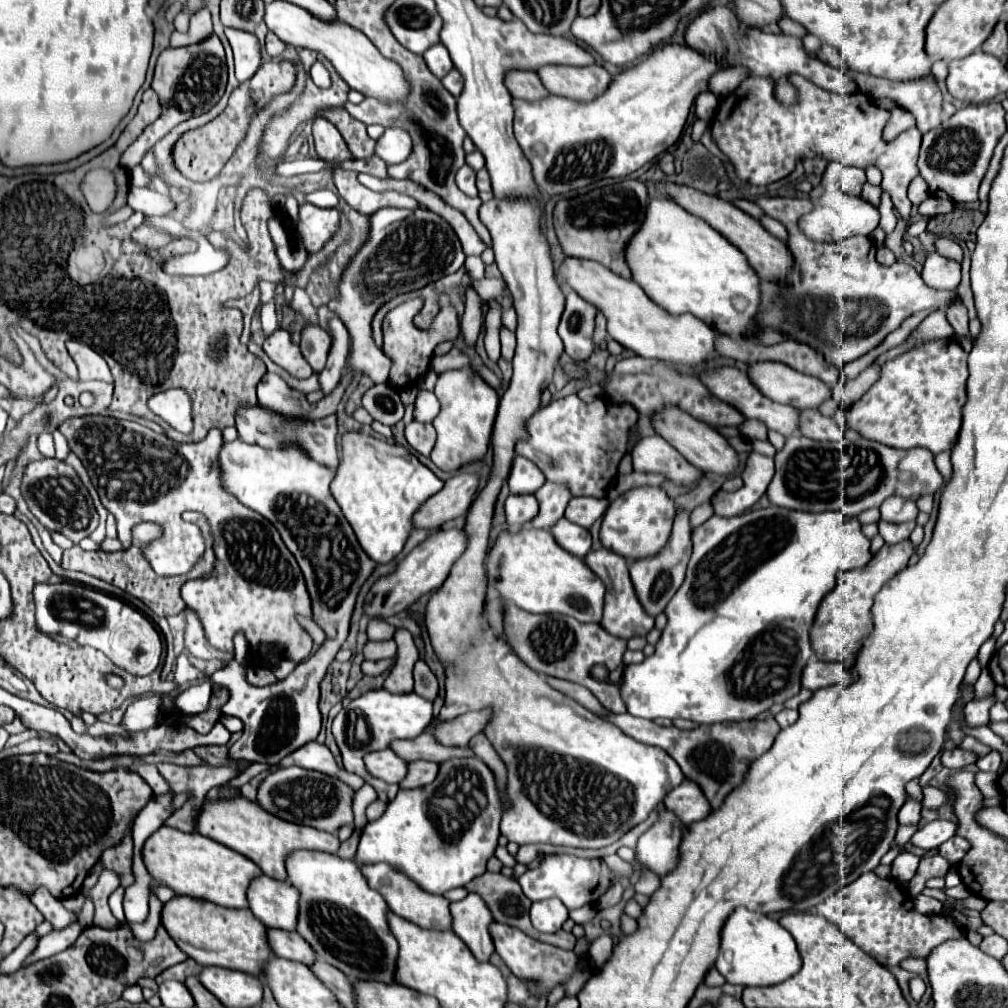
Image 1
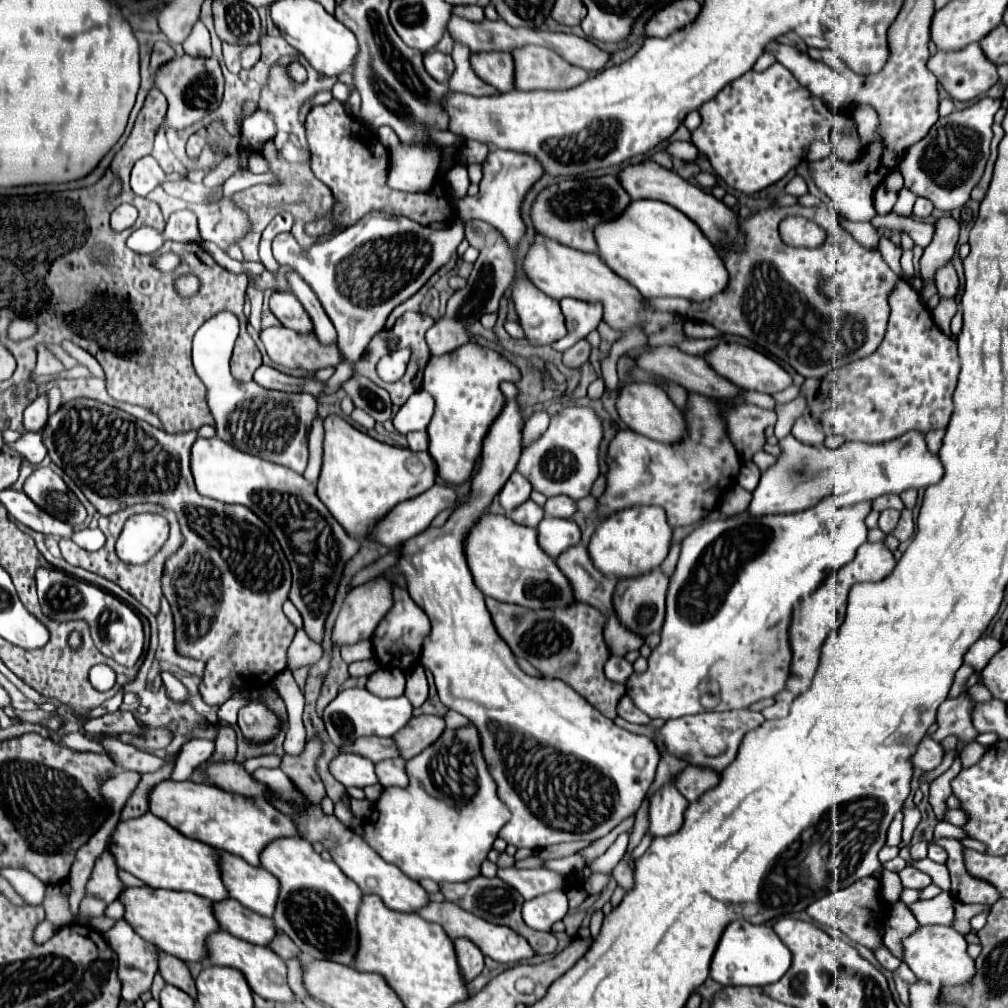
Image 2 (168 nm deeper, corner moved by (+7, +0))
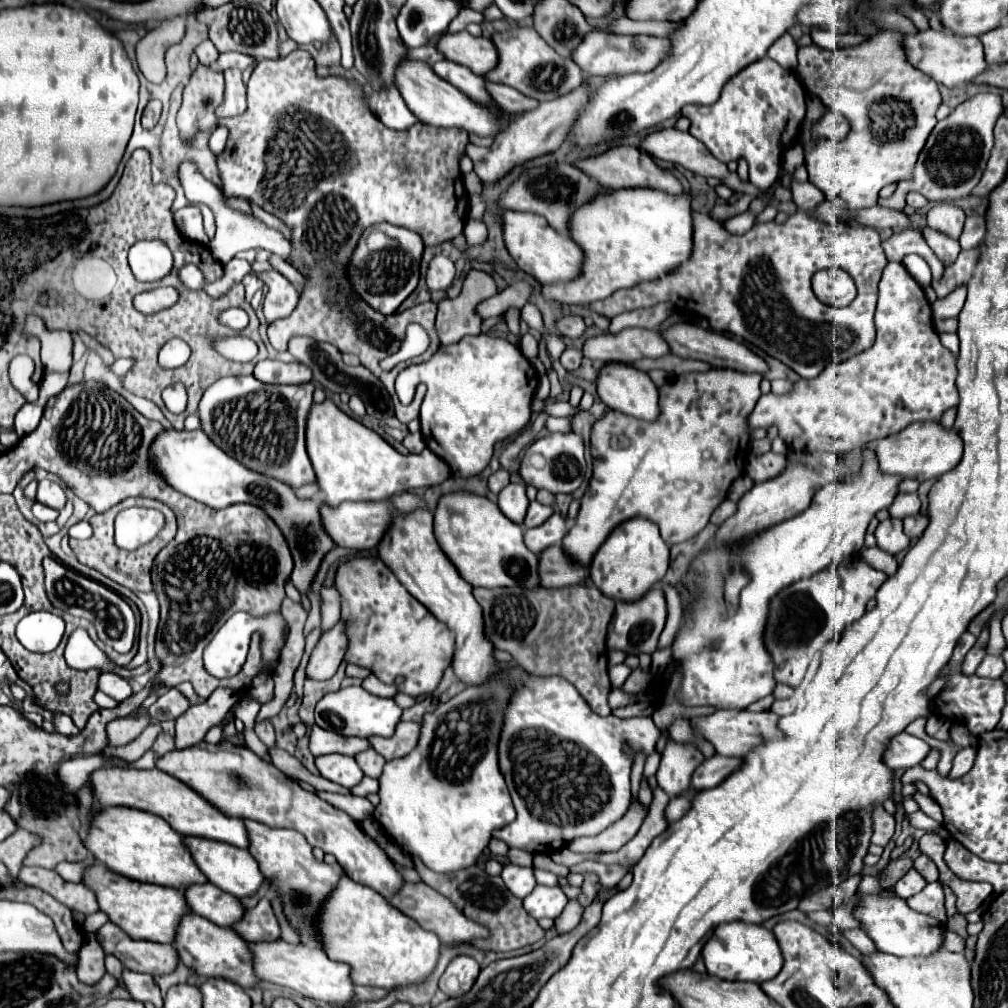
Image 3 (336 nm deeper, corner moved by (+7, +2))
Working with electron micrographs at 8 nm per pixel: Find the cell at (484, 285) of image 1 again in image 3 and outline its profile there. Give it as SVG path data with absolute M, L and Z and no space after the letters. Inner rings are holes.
M443 255L433 257L433 261L429 263L429 269L427 269L427 277L425 277L429 291L447 289L453 283L453 277L455 277L453 261Z

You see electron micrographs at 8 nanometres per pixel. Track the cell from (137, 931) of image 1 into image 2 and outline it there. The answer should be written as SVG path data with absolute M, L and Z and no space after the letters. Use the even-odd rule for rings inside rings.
M117 921L103 933L117 954L117 973L123 983L121 997L137 1001L143 991L149 991L158 971L159 947L143 941L127 921Z

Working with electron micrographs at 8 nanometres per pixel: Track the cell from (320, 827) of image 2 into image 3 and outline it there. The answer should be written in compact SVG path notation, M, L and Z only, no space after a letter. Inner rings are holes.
M201 741L191 749L173 749L165 753L155 761L155 767L183 781L187 787L193 787L195 793L205 801L211 801L221 813L229 813L229 817L253 819L269 827L299 831L311 847L319 847L325 853L335 855L343 871L353 881L375 889L385 899L397 893L403 885L403 877L397 873L385 851L363 833L357 821L331 807L315 793L301 789L291 777L281 773L275 765L259 759L247 747L233 745L231 741L219 741L217 745Z

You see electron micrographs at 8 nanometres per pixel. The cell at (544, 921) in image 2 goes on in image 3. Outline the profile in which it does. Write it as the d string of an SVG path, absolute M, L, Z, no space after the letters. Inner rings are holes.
M537 885L525 899L523 899L523 907L527 909L527 913L535 919L541 917L559 917L563 907L567 905L567 897L559 887L545 887L545 885Z

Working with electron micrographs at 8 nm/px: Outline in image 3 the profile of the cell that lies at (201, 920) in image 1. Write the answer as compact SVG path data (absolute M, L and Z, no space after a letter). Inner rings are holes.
M93 863L83 871L81 883L89 885L89 889L95 893L99 909L103 913L107 913L109 921L119 925L119 929L123 929L127 935L131 935L135 939L173 943L179 919L185 913L189 913L185 897L179 889L151 885L151 883L139 883L135 879L113 873L99 863Z

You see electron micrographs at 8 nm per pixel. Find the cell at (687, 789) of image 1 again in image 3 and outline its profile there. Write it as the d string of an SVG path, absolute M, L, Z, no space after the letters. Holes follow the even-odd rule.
M713 755L711 759L705 759L693 773L691 785L699 791L711 789L719 783L723 783L735 769L739 769L743 761L739 757L719 757Z

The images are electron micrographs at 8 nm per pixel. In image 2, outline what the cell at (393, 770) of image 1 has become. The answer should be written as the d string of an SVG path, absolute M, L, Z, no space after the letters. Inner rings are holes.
M341 753L331 761L331 773L339 779L345 787L367 787L377 785L379 779L375 775L375 763L363 759L361 755Z

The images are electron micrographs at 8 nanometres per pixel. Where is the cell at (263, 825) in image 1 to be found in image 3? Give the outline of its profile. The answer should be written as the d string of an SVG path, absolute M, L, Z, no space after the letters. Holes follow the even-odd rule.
M97 769L89 775L89 785L93 789L93 799L107 807L107 805L123 805L141 809L153 815L159 815L165 819L171 829L177 829L181 835L193 835L193 837L207 837L215 841L225 841L235 847L247 847L247 831L243 827L241 819L227 817L221 811L217 811L211 803L207 803L199 793L195 793L191 787L181 783L179 779L163 773L161 769Z

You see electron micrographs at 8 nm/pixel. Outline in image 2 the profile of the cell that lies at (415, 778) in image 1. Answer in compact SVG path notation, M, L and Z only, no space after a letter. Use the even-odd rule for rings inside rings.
M395 757L383 763L377 763L377 777L383 787L407 787L407 773L405 773L405 759Z

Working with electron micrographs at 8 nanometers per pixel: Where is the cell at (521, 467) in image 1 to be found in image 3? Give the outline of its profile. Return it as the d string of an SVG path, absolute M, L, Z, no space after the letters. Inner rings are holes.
M507 485L499 493L499 509L505 517L509 517L513 523L523 525L523 517L527 513L529 499L525 495L525 485Z

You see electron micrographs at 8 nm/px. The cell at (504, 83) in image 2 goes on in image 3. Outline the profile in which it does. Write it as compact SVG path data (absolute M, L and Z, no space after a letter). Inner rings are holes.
M467 31L443 33L435 47L445 59L461 63L477 75L485 75L497 65L497 51L493 43L485 37L473 37Z

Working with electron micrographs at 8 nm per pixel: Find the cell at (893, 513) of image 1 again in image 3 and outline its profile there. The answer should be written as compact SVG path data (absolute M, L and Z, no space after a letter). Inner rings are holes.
M899 519L881 521L875 531L875 539L877 539L877 547L883 549L885 553L891 553L891 555L905 551L911 543L911 539L903 533L903 523Z

